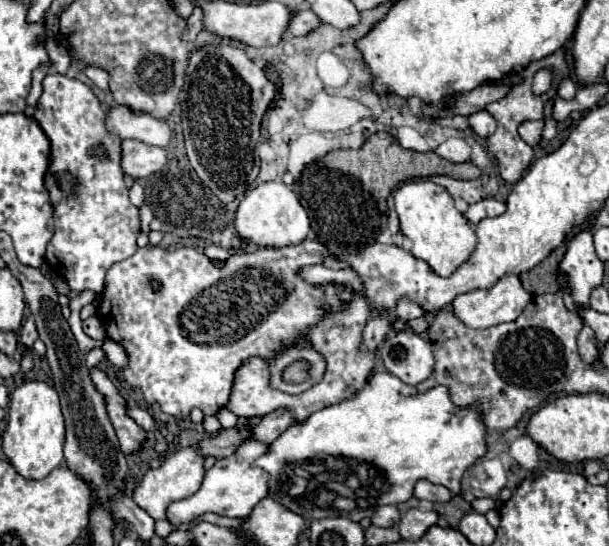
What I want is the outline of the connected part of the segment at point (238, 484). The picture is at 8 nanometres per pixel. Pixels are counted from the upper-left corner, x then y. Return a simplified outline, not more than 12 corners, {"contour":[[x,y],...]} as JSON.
{"contour":[[259,440],[207,470],[193,496],[169,504],[181,526],[207,512],[245,518],[267,496]]}

